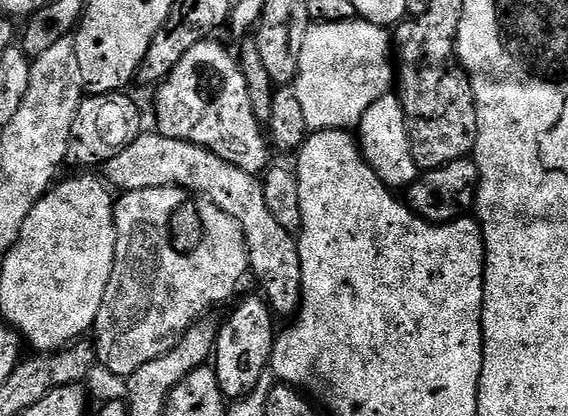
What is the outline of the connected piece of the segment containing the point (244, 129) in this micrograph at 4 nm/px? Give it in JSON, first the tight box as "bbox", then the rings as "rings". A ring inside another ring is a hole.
{"bbox":[156,41,270,173],"rings":[[[217,41],[194,45],[178,65],[159,84],[156,95],[156,123],[159,134],[190,141],[210,149],[222,161],[260,173],[269,166],[270,139],[250,105],[237,56]],[[160,126],[160,127],[159,127]]]}

